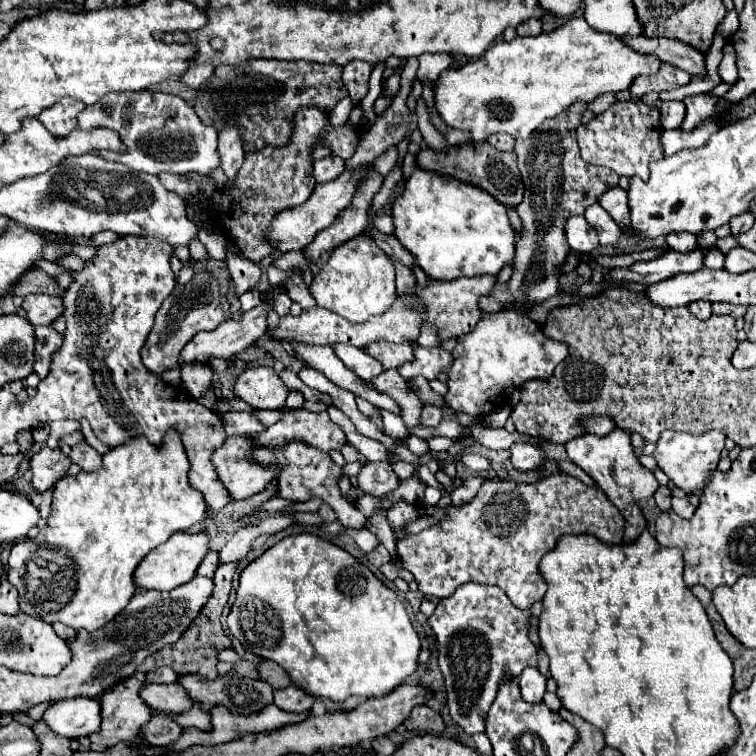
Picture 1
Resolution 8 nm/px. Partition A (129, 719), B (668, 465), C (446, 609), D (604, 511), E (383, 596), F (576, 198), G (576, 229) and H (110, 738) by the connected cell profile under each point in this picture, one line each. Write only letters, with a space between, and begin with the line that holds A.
A H
B
C
D
E
F
G

